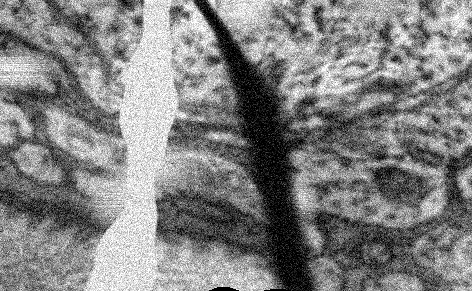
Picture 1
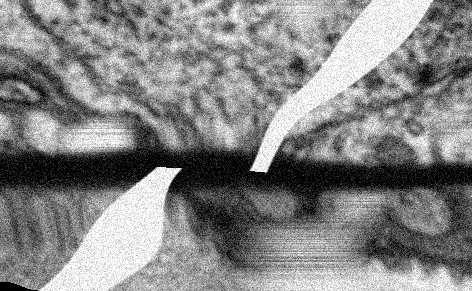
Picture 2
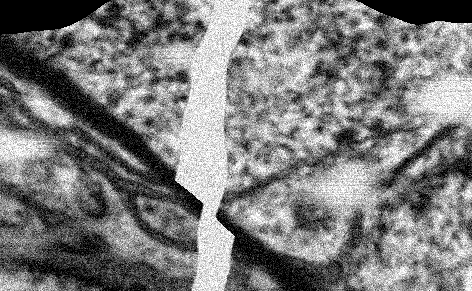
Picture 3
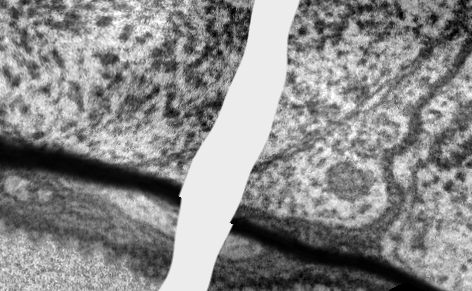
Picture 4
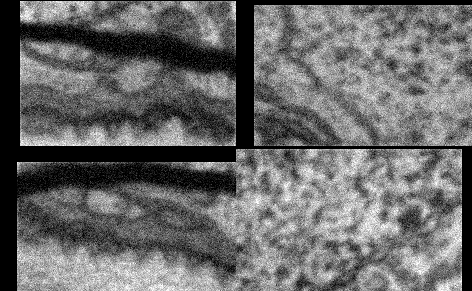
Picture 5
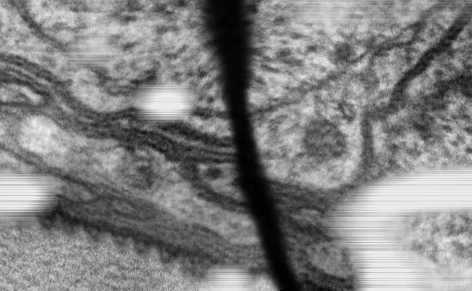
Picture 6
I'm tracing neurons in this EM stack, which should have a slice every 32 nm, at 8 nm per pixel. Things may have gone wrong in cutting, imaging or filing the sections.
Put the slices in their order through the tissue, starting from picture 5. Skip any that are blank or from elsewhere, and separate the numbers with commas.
5, 3, 6, 2, 4, 1

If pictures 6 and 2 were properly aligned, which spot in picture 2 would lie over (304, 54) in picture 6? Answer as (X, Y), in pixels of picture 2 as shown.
(389, 74)

